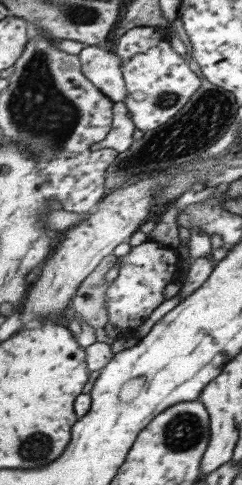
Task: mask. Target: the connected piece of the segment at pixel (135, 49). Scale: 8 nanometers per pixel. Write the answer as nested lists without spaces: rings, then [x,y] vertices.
[[[136,26],[118,40],[115,54],[120,58],[120,71],[125,84],[124,102],[134,128],[153,130],[169,120],[199,88],[199,78],[189,69],[186,60],[173,52],[166,32],[159,27]]]

